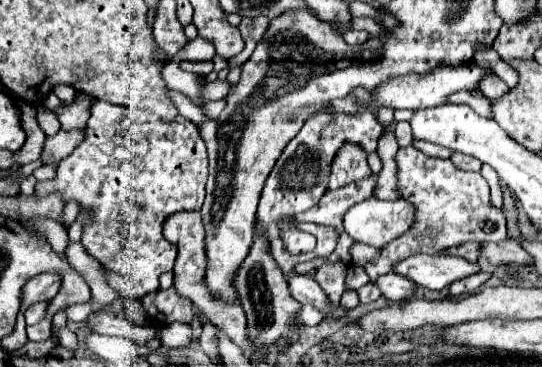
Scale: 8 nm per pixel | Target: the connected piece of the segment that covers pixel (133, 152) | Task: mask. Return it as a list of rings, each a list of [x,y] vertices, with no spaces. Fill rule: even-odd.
[[[96,101],[92,105],[92,115],[86,125],[84,139],[90,143],[90,147],[86,147],[86,143],[82,141],[66,159],[60,161],[58,173],[52,181],[42,181],[36,185],[36,195],[40,197],[58,191],[62,193],[65,203],[76,199],[84,209],[92,209],[94,219],[84,225],[84,249],[108,269],[124,275],[134,297],[144,297],[146,293],[160,289],[160,275],[170,271],[176,261],[176,247],[162,235],[166,217],[176,211],[198,211],[204,203],[208,159],[200,131],[184,117],[176,117],[172,123],[162,125],[150,121],[148,125],[128,119],[126,113],[128,111],[120,105]]]

